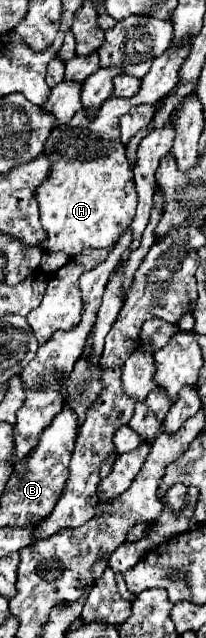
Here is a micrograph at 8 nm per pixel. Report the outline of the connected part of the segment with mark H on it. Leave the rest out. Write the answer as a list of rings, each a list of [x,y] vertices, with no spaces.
[[[170,45],[170,49],[166,49],[166,53],[162,53],[162,57],[154,59],[152,69],[142,79],[142,87],[140,87],[138,95],[134,95],[130,99],[110,97],[94,119],[90,119],[88,113],[84,109],[80,109],[72,117],[70,123],[52,129],[52,133],[46,141],[46,147],[44,147],[44,153],[48,155],[50,163],[52,163],[52,173],[50,173],[48,181],[42,183],[38,189],[40,221],[48,233],[48,239],[42,245],[44,251],[64,251],[66,255],[72,257],[72,255],[78,255],[86,247],[114,247],[114,243],[118,241],[118,235],[130,227],[130,223],[134,219],[134,209],[136,209],[136,189],[134,189],[134,181],[132,181],[132,165],[128,163],[126,147],[120,141],[118,119],[124,113],[128,113],[128,109],[134,105],[142,105],[142,103],[154,105],[164,95],[168,95],[170,89],[174,89],[174,81],[178,81],[178,69],[182,67],[182,61],[186,61],[188,51],[190,51],[188,45],[178,45],[178,49],[174,49],[174,45]]]

